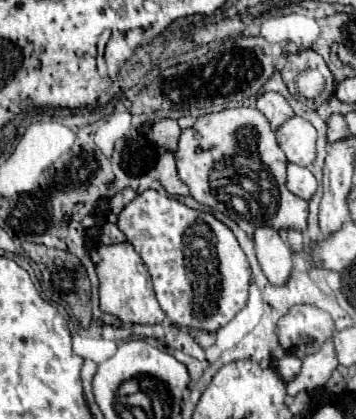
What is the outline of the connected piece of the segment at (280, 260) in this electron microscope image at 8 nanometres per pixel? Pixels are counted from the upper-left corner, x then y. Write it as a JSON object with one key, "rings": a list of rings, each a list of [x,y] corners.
{"rings":[[[259,226],[253,234],[257,260],[271,284],[285,284],[293,270],[293,256],[279,232],[269,226]]]}

